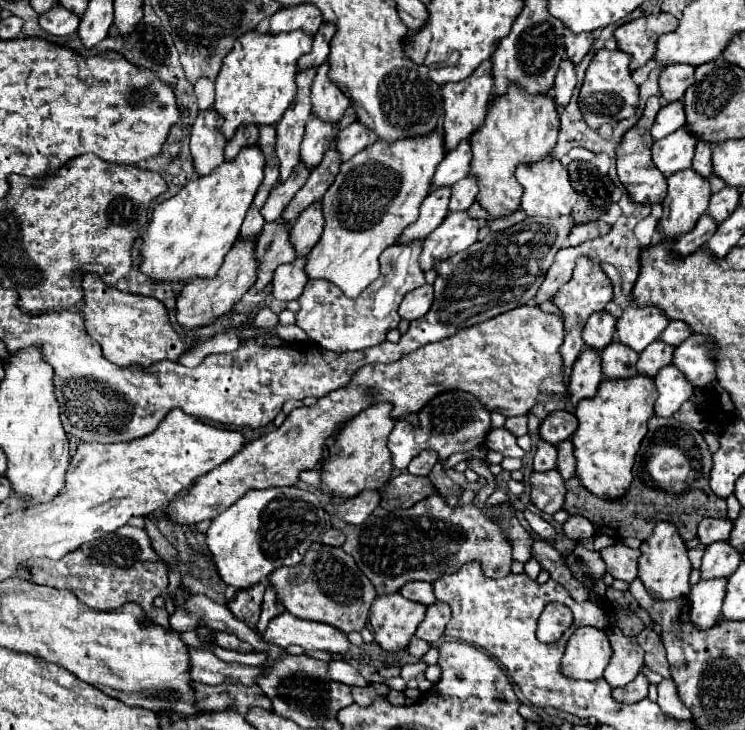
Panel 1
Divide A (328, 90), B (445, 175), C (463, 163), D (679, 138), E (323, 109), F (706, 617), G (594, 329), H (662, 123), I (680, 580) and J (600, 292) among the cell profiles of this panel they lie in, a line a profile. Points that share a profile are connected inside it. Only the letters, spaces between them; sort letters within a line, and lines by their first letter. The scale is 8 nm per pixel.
A E
B C
D
F
G
H
I
J

